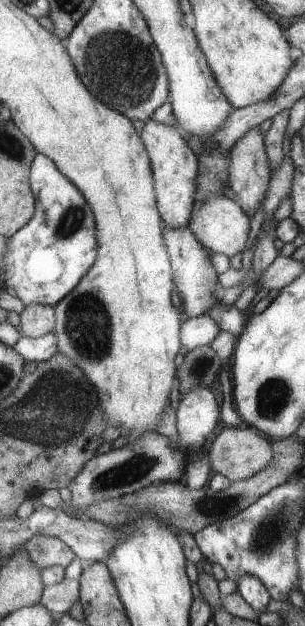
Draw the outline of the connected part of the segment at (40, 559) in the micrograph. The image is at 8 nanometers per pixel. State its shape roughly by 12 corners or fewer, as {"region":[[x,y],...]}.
{"region":[[34,535],[24,547],[40,569],[76,558],[55,536]]}

